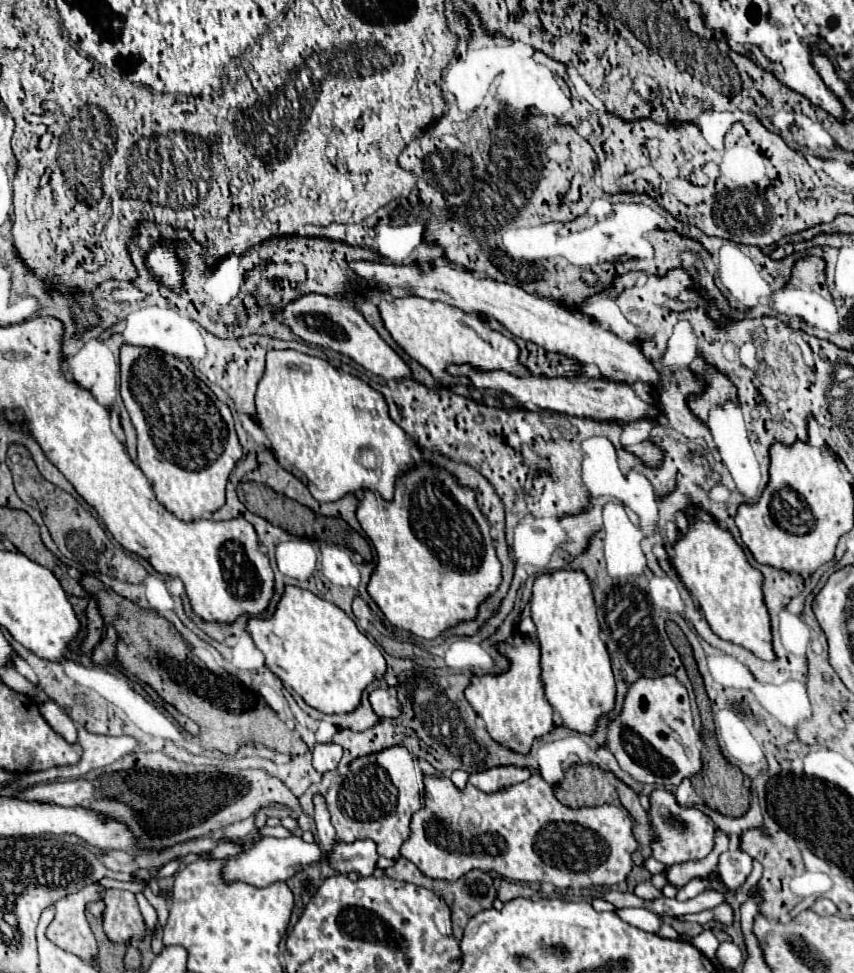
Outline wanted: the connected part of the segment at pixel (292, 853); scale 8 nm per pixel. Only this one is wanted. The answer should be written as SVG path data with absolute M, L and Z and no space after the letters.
M264 836L258 842L254 842L252 848L248 848L248 850L236 854L236 856L228 856L228 860L222 868L222 880L226 884L246 882L246 884L256 886L256 888L266 888L274 882L288 880L290 876L294 876L304 866L318 862L322 856L326 856L326 852L318 844L314 844L314 842L308 844L298 836L288 836L288 838L282 838L282 840Z

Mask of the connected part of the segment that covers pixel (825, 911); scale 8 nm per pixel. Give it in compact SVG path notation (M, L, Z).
M818 898L818 900L812 904L810 910L816 912L818 916L830 916L830 914L836 914L836 912L838 912L838 908L836 908L830 900L826 900L826 898Z

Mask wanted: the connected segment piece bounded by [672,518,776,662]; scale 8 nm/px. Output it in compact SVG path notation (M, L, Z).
M700 518L690 520L688 532L682 534L672 548L672 564L684 586L700 604L710 628L722 640L750 650L760 660L776 660L770 614L762 594L764 576L760 570L752 568L746 552L736 544L728 530Z

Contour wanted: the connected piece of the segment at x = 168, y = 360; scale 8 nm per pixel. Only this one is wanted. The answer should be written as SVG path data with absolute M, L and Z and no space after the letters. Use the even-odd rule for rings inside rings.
M124 346L120 360L122 400L138 432L138 466L152 484L158 502L184 522L194 522L212 516L224 506L224 488L228 476L234 470L236 462L242 458L242 448L234 432L230 408L220 402L214 392L202 380L198 380L184 362L162 354L160 350Z

